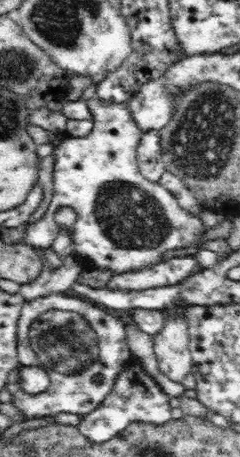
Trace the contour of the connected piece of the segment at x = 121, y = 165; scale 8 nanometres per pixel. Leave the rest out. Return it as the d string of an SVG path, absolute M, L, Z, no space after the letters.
M97 96L85 101L93 122L92 130L84 138L70 136L63 138L53 150L55 161L52 172L54 184L52 200L43 218L25 227L19 244L26 244L39 251L50 248L54 239L58 237L56 212L64 207L73 208L74 213L78 215L78 220L69 228L72 230L74 255L82 257L87 267L110 270L114 275L139 268L151 268L161 262L164 252L188 248L194 242L198 242L198 238L202 238L202 234L205 233L202 220L180 208L174 195L159 182L147 181L137 167L137 146L143 132L132 119L128 101L106 103Z

